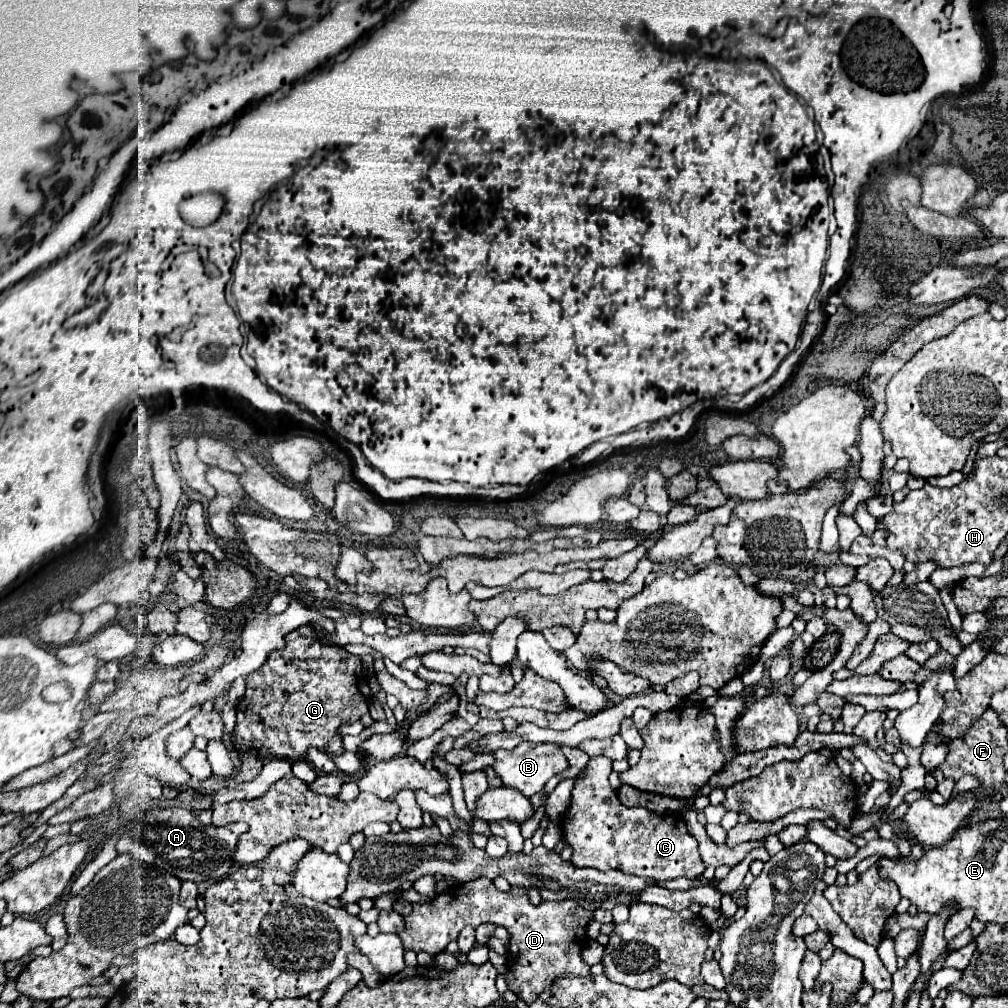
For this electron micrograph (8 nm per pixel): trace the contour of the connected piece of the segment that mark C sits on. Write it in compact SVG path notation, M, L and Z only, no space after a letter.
M605 756L589 758L583 772L575 778L571 790L571 806L563 816L561 828L563 838L571 846L571 862L579 868L597 868L601 872L621 870L625 874L647 876L655 880L673 880L673 878L697 878L703 874L705 866L699 856L697 840L687 832L687 824L679 814L657 814L647 808L627 808L619 802L617 792L609 784L609 774L613 772L613 760Z

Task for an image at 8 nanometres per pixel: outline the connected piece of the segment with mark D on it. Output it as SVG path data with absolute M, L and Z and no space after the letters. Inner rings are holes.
M485 877L459 884L457 891L456 886L449 887L447 892L437 894L429 904L415 902L413 912L405 916L407 928L399 936L405 950L429 952L435 956L443 952L451 940L457 940L463 926L479 926L487 922L503 926L511 934L507 956L509 968L505 974L509 988L513 988L513 992L521 1000L533 1002L541 992L551 988L555 978L563 978L565 974L589 974L589 966L583 962L581 950L587 942L585 928L591 922L591 912L587 912L573 900L541 902L541 906L533 906L529 902L528 889L511 886L511 890L501 892ZM511 962L519 962L519 966L511 966Z

